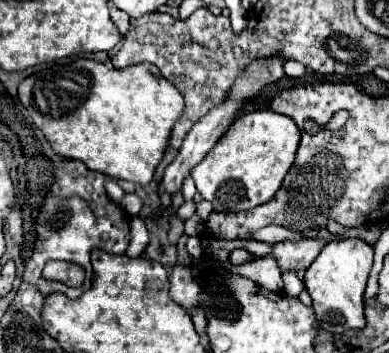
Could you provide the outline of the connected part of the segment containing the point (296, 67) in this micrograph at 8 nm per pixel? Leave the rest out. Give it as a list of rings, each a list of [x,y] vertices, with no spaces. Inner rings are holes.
[[[287,60],[287,62],[283,64],[283,72],[285,72],[285,76],[289,76],[289,78],[299,78],[299,76],[305,74],[305,66],[299,64],[299,62],[295,62],[295,60]]]

